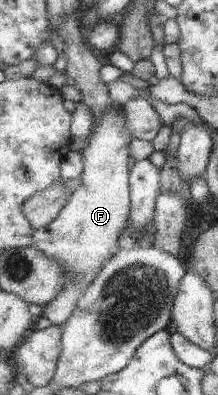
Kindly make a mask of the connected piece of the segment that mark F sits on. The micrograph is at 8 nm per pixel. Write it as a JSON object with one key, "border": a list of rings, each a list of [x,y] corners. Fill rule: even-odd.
{"border":[[[110,106],[108,112],[99,121],[98,133],[97,125],[95,125],[96,131],[93,133],[94,136],[90,144],[80,150],[84,164],[81,185],[72,193],[68,204],[63,208],[59,217],[47,227],[38,229],[34,233],[33,247],[39,248],[39,251],[54,259],[63,268],[64,284],[62,290],[55,299],[42,307],[43,312],[41,313],[54,324],[60,326],[68,322],[83,294],[90,289],[90,285],[98,278],[106,263],[120,250],[122,246],[120,238],[128,229],[132,206],[130,186],[132,167],[129,167],[129,155],[131,155],[129,143],[134,138],[126,126],[126,114],[123,107],[120,107],[119,111],[121,112],[114,111]]]}

